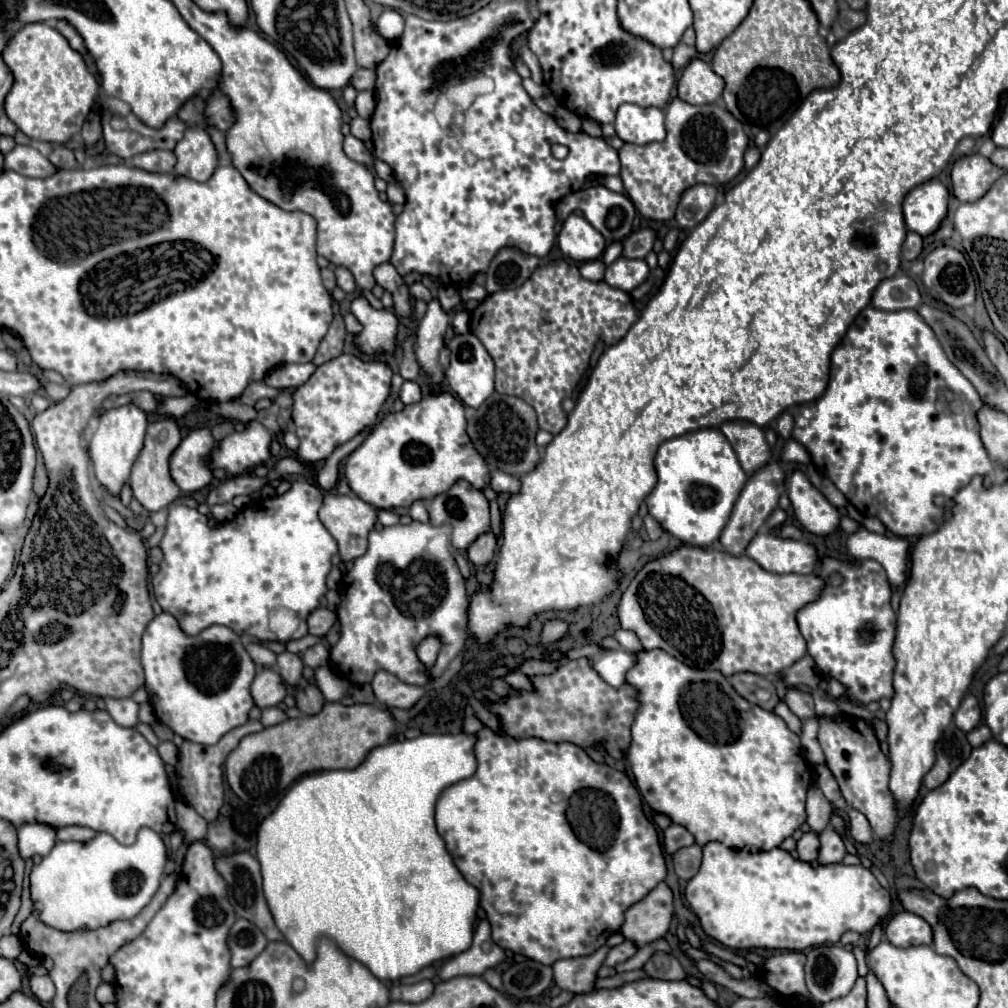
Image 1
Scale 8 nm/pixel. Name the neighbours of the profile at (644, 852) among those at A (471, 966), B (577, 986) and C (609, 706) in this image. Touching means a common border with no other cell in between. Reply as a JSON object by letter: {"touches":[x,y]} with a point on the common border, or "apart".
{"A":{"touches":[491,935]},"B":{"touches":[579,957]},"C":{"touches":[546,740]}}

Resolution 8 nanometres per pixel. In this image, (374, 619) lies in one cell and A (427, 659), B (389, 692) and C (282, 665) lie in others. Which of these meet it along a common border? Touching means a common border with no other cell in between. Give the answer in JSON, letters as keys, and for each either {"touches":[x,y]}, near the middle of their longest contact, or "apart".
{"A":{"touches":[438,652]},"B":{"touches":[397,678]},"C":"apart"}

